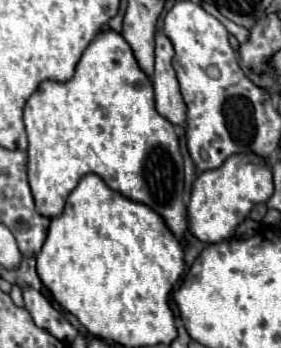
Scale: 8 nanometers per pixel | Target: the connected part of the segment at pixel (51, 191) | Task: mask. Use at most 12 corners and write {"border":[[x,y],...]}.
{"border":[[113,29],[25,103],[45,217],[87,173],[187,243],[183,159]]}

